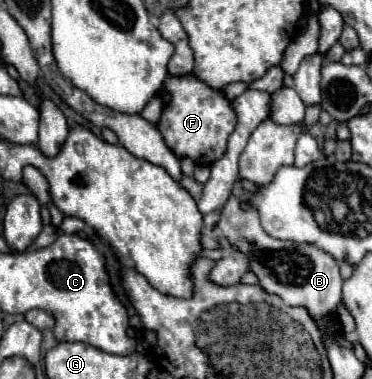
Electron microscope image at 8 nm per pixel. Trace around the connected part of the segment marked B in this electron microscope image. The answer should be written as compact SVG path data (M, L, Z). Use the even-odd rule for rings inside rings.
M230 196L230 200L222 208L222 218L218 222L224 236L230 240L232 246L242 250L250 258L250 268L260 278L260 286L270 292L278 294L288 306L306 306L310 316L314 316L322 328L322 316L330 314L342 302L342 276L338 270L338 262L316 248L314 244L296 244L284 242L278 238L268 236L258 220L258 212L254 208L242 210L240 200Z

